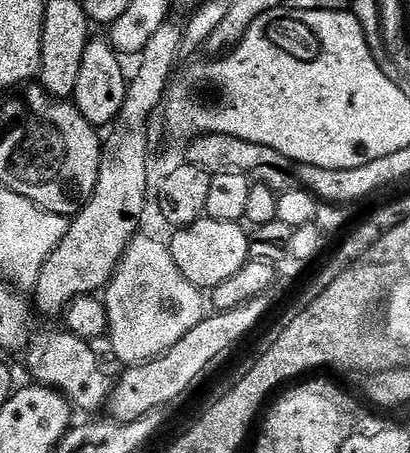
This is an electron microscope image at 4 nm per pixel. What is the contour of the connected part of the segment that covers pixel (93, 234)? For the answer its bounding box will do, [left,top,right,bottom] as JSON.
[34,22,185,317]

